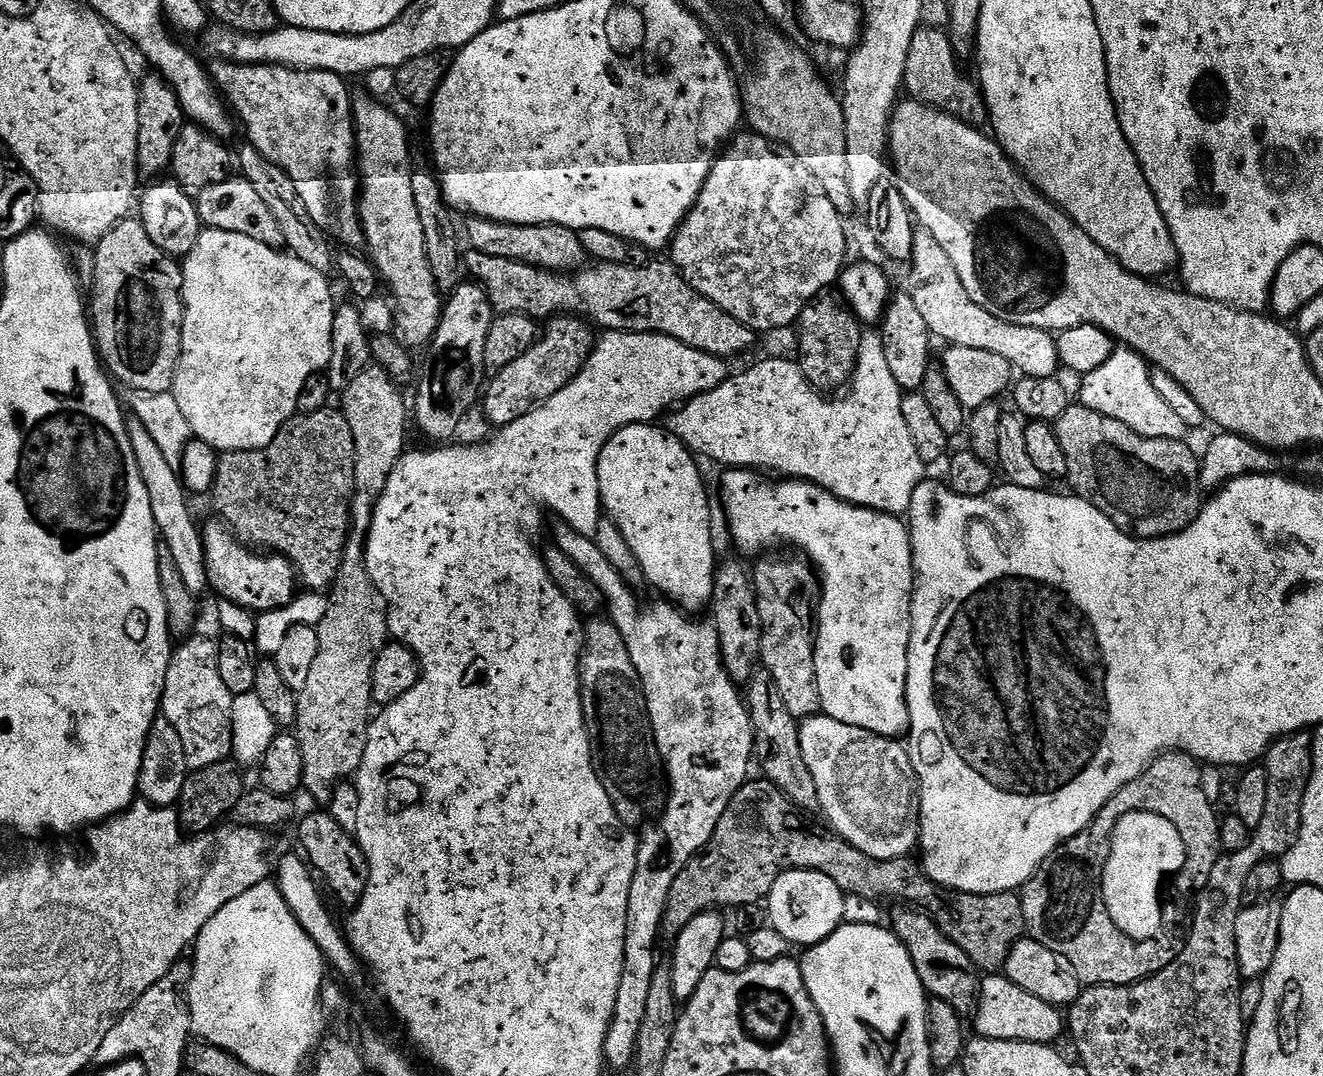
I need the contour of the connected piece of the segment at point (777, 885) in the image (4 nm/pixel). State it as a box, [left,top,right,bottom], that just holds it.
[766,872,845,945]

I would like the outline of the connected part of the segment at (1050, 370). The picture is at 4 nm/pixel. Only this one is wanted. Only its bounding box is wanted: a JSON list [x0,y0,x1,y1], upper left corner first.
[908,228,1062,378]

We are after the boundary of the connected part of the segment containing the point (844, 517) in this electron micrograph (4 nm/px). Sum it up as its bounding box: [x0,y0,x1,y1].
[720,468,914,738]

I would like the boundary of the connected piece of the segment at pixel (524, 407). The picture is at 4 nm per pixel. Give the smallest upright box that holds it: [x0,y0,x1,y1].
[483,314,594,426]

